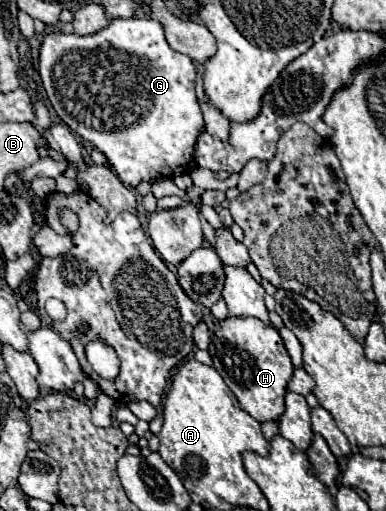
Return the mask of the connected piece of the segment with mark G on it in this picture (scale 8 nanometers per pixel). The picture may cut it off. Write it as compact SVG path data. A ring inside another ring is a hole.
M152 18L112 20L104 30L88 36L50 32L40 46L38 72L46 96L62 122L98 148L124 184L136 186L140 180L152 182L174 172L188 172L196 138L204 130L194 92L196 68L188 56L168 46L160 22Z

